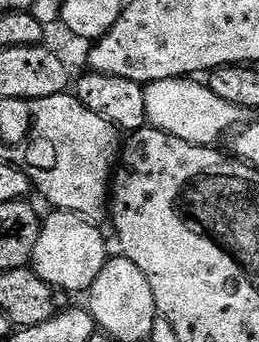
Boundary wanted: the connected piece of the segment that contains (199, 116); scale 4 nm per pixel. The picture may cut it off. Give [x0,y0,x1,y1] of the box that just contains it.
[144,77,243,147]

